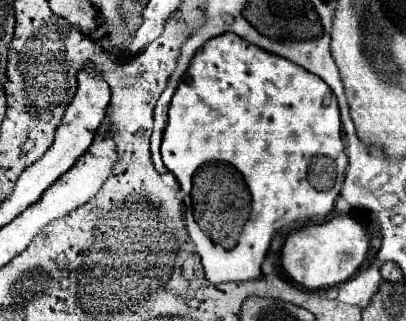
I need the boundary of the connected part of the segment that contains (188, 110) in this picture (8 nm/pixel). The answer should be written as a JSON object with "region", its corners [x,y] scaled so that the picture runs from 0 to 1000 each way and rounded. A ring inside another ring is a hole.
{"region":[[[549,103],[525,121],[515,121],[470,184],[466,221],[456,227],[451,252],[441,259],[421,333],[416,333],[416,377],[401,414],[401,445],[397,445],[397,489],[406,520],[436,551],[436,564],[451,576],[456,607],[461,607],[461,645],[456,645],[456,688],[461,688],[461,720],[480,757],[485,794],[495,801],[505,863],[520,882],[554,882],[554,875],[613,875],[643,857],[643,819],[658,794],[667,738],[677,720],[687,720],[697,701],[717,688],[746,688],[746,682],[796,682],[820,657],[825,614],[835,607],[840,570],[850,558],[850,520],[855,520],[855,483],[850,483],[850,445],[845,445],[845,408],[840,408],[840,371],[835,371],[835,333],[820,283],[781,240],[766,234],[761,221],[746,221],[746,209],[717,196],[712,184],[697,184],[677,165],[658,165],[638,153],[633,140],[608,134],[579,103]],[[781,483],[815,489],[825,502],[825,570],[815,589],[776,589],[761,558],[761,502]]]}

